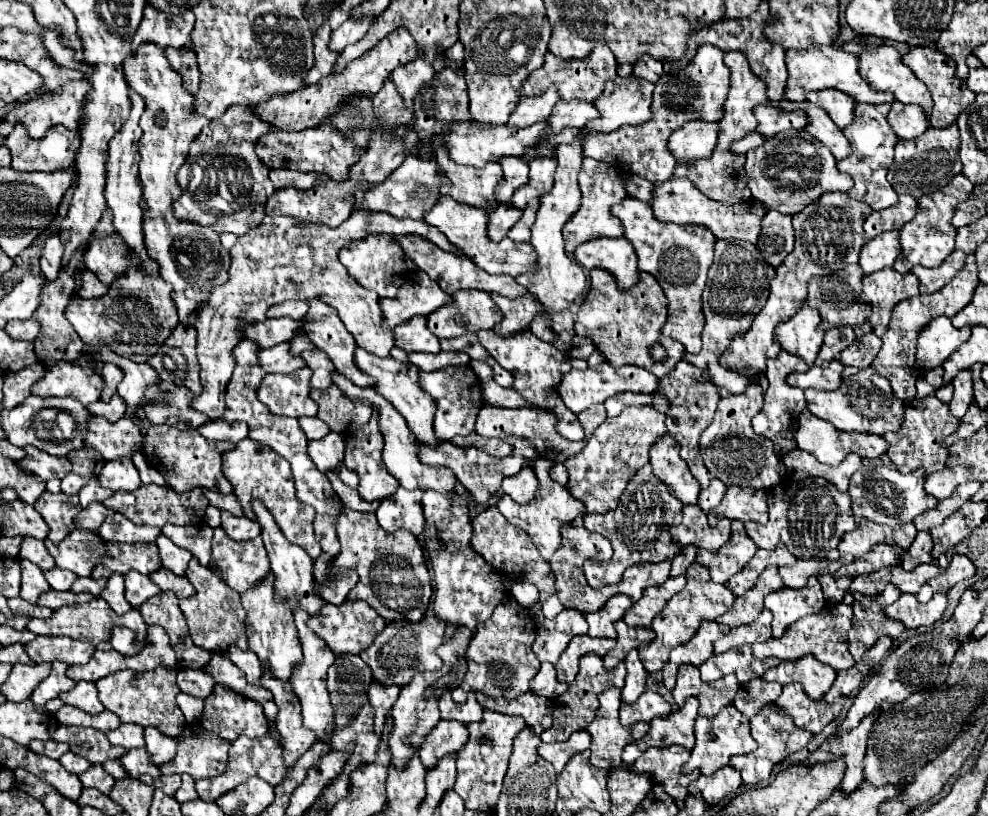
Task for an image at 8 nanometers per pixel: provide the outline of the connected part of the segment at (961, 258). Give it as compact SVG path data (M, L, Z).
M955 249L947 261L935 269L913 269L911 273L919 277L921 281L921 293L935 293L941 287L945 287L965 265L965 257L970 253L965 253L963 249Z

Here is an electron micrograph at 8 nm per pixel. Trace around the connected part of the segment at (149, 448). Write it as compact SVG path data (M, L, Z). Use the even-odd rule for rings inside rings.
M159 425L159 427L151 427L145 435L145 457L147 461L165 477L167 485L171 489L175 489L177 493L183 491L191 491L195 487L201 489L211 489L211 491L219 491L219 493L231 493L231 483L223 477L221 473L221 455L223 451L233 449L235 445L231 441L207 441L205 437L199 435L197 429L189 429L189 431L179 431L179 429L171 429L167 425Z

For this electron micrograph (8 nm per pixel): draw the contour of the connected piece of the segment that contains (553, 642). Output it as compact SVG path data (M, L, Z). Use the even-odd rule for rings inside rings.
M565 609L555 617L555 621L545 619L537 625L537 639L533 643L533 651L539 661L557 663L561 653L567 649L569 641L575 635L587 633L587 621L585 617L575 609Z

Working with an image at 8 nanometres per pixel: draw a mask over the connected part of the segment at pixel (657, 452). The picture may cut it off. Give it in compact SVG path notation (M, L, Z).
M663 437L659 445L651 447L651 467L653 473L669 487L669 493L677 497L683 505L697 505L699 483L691 477L687 463L679 457L675 449L675 441L671 437Z

